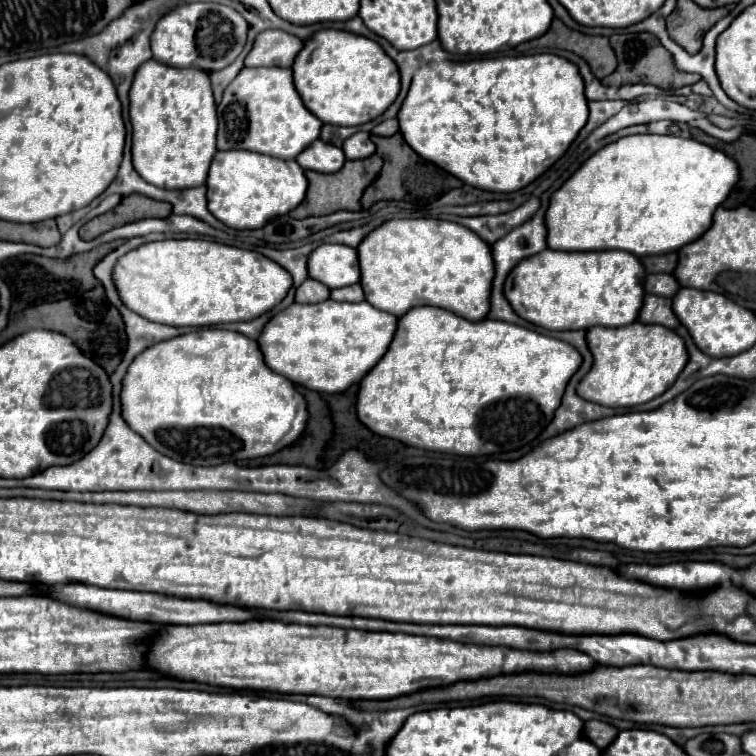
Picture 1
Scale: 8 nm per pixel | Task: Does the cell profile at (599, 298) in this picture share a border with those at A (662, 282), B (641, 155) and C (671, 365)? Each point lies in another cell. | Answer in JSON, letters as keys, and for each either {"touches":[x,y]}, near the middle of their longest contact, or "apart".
{"A":{"touches":[644,283]},"B":{"touches":[596,251]},"C":{"touches":[611,326]}}

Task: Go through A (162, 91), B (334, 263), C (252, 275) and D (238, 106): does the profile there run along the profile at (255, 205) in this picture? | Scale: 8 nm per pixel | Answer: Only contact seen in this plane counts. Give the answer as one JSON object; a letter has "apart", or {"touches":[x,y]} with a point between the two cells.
{"A":{"touches":[209,167]},"B":"apart","C":"apart","D":{"touches":[257,152]}}

